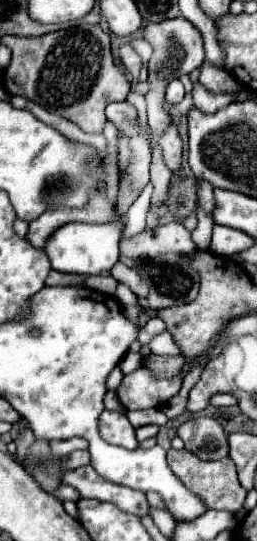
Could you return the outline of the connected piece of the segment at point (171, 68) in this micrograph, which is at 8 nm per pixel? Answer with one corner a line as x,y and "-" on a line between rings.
175,17
169,21
161,21
161,23
149,23
145,29
145,39
153,45
153,57
149,61
149,93
147,93
147,111
149,111
149,125
153,129
155,135
159,135
167,123
171,123
171,117
163,111
161,101
165,97
165,87
169,81
179,79
181,75
191,73
193,69
197,69
199,65
203,65
205,61
205,51
203,51
203,37
199,33
199,29
195,29
195,25
183,17

